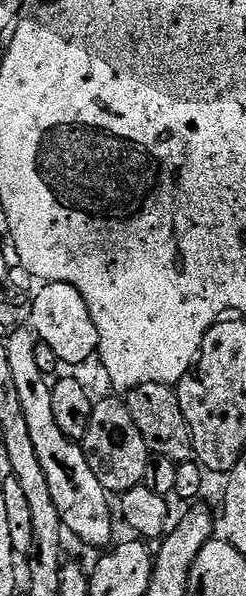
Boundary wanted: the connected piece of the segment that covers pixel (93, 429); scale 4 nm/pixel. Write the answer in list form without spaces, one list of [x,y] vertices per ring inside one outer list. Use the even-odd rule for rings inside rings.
[[[115,397],[104,401],[96,400],[91,407],[89,427],[82,439],[83,454],[89,463],[89,471],[97,475],[97,483],[107,490],[108,494],[118,495],[143,485],[143,476],[147,470],[149,454],[137,423],[129,415],[126,404]]]

